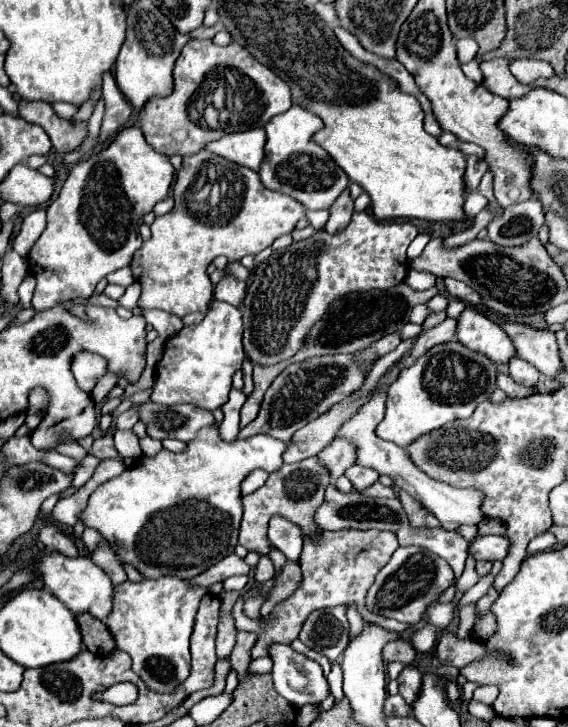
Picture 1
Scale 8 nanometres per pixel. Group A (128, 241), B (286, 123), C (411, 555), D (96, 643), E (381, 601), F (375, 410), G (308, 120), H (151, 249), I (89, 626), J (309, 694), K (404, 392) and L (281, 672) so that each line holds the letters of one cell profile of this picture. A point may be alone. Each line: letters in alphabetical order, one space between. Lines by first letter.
A
B G
C E
D I
F
H
J L
K

